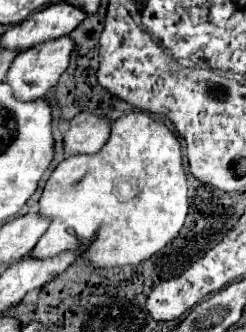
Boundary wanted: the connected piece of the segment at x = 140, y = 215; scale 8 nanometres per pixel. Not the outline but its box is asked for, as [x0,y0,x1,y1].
[32,112,188,268]

